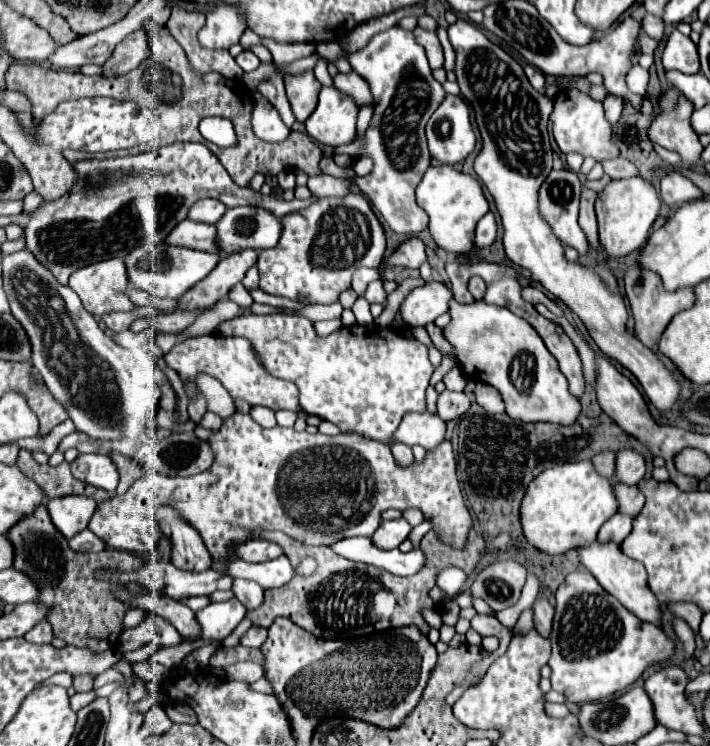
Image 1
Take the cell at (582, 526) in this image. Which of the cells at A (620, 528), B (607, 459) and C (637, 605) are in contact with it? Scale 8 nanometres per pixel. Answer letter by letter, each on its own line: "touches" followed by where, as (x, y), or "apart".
A: touches (604, 522)
B: touches (598, 472)
C: touches (585, 545)

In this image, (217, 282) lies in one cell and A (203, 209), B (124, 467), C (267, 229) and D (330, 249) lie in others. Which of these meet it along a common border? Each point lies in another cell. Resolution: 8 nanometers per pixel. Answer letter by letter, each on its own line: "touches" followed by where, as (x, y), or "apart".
A: apart
B: apart
C: touches (241, 250)
D: touches (257, 257)

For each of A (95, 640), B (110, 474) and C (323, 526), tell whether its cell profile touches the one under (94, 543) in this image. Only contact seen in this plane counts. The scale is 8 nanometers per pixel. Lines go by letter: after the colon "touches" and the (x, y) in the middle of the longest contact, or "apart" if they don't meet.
A: touches (80, 552)
B: apart
C: touches (97, 535)

